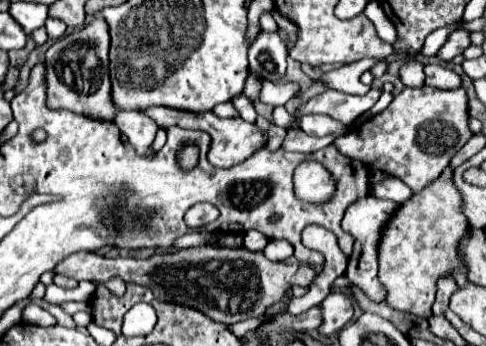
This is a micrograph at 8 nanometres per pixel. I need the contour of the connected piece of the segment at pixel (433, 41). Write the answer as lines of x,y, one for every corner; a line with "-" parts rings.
447,25
447,27
441,27
441,29
433,31
431,35
427,35
427,39
425,39
423,49
419,51
419,55
423,55
423,57
431,57
431,55
435,55
435,53
439,51
439,47
445,43
447,35
449,35
451,31
455,31
455,29
457,29
457,25

